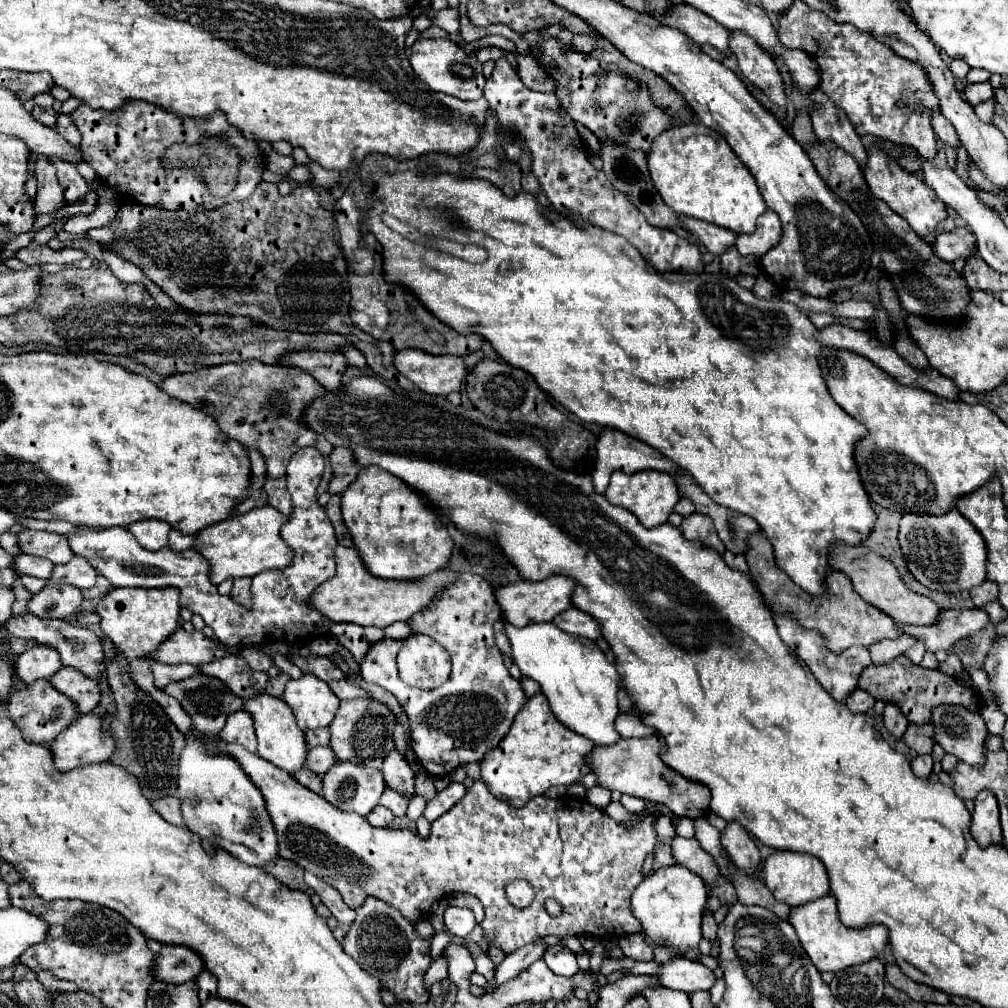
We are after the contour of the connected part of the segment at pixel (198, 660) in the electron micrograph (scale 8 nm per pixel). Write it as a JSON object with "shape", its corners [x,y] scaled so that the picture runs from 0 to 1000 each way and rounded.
{"shape":[[[174,626],[166,636],[160,638],[160,642],[154,646],[152,654],[160,658],[189,658],[189,660],[203,660],[211,654],[221,654],[223,650],[229,650],[223,640],[219,640],[213,634],[201,632],[199,626]]]}

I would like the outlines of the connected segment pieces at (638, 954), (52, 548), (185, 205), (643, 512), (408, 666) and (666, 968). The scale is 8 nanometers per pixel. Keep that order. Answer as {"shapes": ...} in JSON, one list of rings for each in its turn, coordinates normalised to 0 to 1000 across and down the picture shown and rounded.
{"shapes":[[[[636,926],[616,930],[613,938],[621,949],[625,949],[630,953],[645,953],[649,951],[648,939],[639,933],[639,928]]],[[[21,527],[19,529],[19,543],[23,549],[31,549],[37,553],[45,553],[51,559],[66,559],[72,555],[72,547],[64,531],[49,529],[49,527]]],[[[128,100],[128,102],[124,102],[124,106],[120,106],[116,110],[90,108],[88,104],[80,102],[70,112],[70,116],[82,134],[84,160],[88,160],[88,164],[94,168],[94,172],[118,193],[132,195],[134,199],[138,199],[142,203],[152,203],[152,205],[160,205],[160,207],[168,207],[168,209],[184,207],[188,211],[199,211],[199,209],[215,207],[215,203],[201,201],[201,195],[207,193],[207,188],[205,188],[205,182],[201,180],[201,176],[195,174],[195,170],[184,168],[184,166],[172,168],[172,166],[164,166],[164,162],[162,162],[162,150],[166,146],[170,146],[174,142],[195,142],[197,140],[197,136],[201,134],[201,126],[199,126],[201,122],[197,118],[180,116],[180,114],[174,114],[160,106],[152,106],[150,102],[144,102],[144,100]]],[[[610,467],[606,471],[606,479],[600,487],[600,493],[604,499],[626,507],[636,517],[638,523],[646,525],[656,519],[662,519],[664,511],[668,509],[668,505],[674,497],[674,487],[672,487],[672,481],[668,479],[668,475],[656,467],[634,467],[628,471],[620,471],[616,467]]],[[[408,630],[394,648],[396,672],[416,684],[432,684],[447,668],[447,654],[441,642],[422,630]]],[[[674,949],[662,953],[654,965],[654,973],[662,981],[688,985],[693,981],[705,981],[709,977],[709,965],[699,959],[695,953],[686,953],[682,949]]]]}

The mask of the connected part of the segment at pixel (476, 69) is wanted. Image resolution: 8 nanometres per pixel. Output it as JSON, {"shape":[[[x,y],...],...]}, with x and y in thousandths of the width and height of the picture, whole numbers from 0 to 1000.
{"shape":[[[445,39],[412,41],[412,45],[408,47],[406,61],[408,61],[408,66],[414,72],[414,76],[420,82],[424,82],[426,88],[430,88],[430,90],[443,92],[443,94],[449,94],[449,96],[461,98],[461,100],[469,100],[469,98],[479,96],[479,84],[481,84],[479,64],[473,61],[471,55],[459,51],[457,47],[453,47]]]}

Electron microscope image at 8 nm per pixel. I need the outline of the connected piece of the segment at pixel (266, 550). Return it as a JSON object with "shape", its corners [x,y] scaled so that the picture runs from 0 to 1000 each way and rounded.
{"shape":[[[263,501],[249,505],[233,515],[223,515],[213,521],[203,523],[197,527],[197,537],[191,541],[203,555],[209,559],[209,576],[217,580],[225,572],[243,572],[255,570],[261,566],[275,566],[281,564],[291,557],[291,545],[279,535],[279,521],[287,515],[279,511],[275,505]]]}

